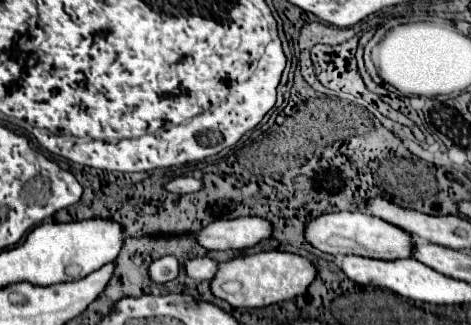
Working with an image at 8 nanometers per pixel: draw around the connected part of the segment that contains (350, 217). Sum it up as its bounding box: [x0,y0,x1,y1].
[306,212,414,260]

